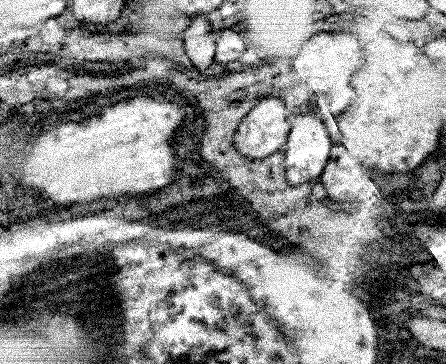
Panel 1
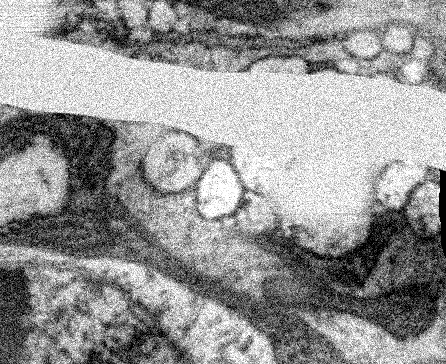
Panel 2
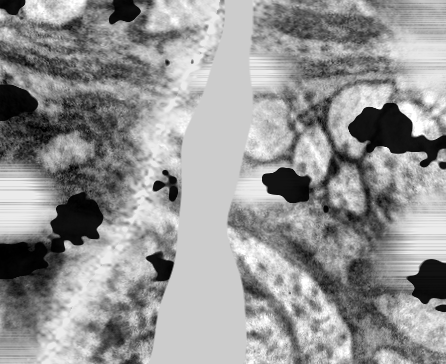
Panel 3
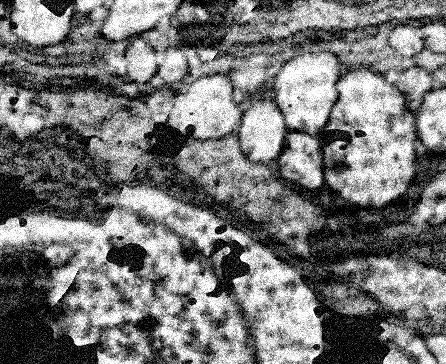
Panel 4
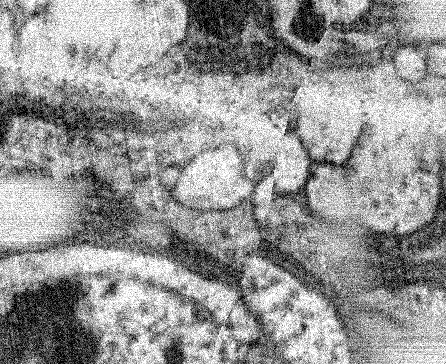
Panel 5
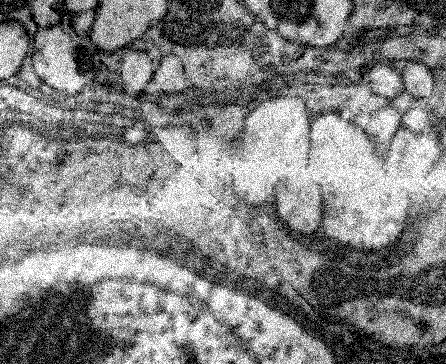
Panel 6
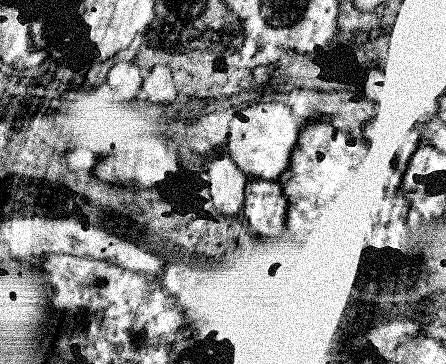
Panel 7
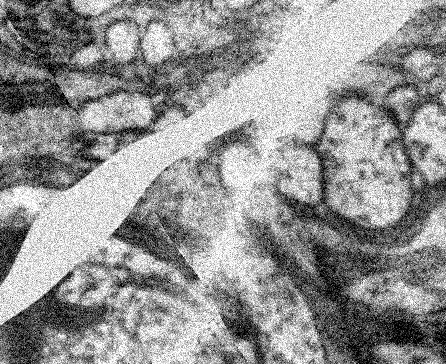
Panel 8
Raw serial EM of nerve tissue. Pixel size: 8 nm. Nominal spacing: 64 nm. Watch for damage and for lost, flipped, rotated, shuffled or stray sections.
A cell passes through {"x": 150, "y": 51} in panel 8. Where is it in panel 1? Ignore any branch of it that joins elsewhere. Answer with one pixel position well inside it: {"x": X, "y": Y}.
{"x": 231, "y": 47}

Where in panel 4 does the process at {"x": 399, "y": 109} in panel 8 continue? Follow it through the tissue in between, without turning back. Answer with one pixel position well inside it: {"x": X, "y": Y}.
{"x": 415, "y": 82}

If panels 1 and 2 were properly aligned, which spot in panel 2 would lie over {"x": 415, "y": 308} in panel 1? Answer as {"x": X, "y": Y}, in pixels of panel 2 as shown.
{"x": 317, "y": 348}

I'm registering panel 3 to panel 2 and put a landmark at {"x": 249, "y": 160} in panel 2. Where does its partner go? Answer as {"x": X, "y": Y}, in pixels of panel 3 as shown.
{"x": 344, "y": 110}

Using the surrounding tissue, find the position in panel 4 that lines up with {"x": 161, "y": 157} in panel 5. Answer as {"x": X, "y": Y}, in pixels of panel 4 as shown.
{"x": 124, "y": 127}

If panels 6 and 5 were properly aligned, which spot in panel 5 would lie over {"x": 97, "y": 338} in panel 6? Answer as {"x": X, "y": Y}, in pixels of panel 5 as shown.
{"x": 86, "y": 334}

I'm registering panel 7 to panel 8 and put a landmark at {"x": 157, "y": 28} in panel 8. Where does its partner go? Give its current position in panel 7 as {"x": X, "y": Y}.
{"x": 161, "y": 76}

